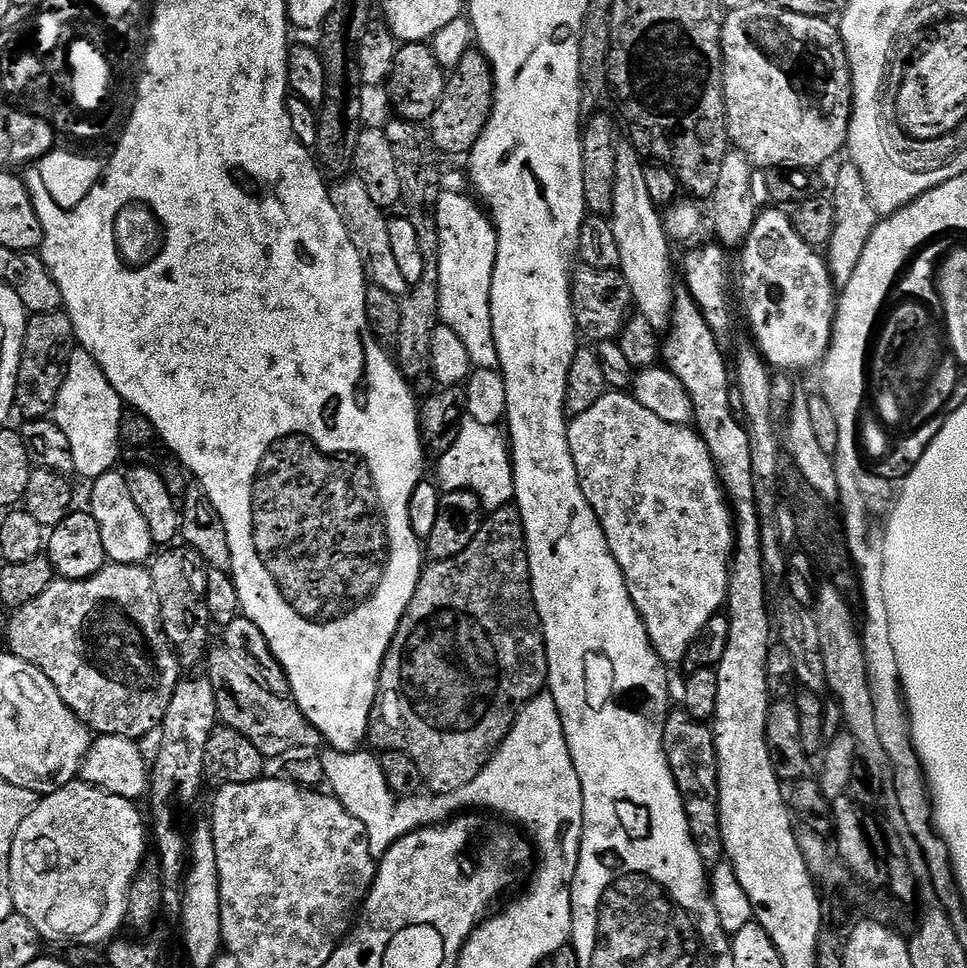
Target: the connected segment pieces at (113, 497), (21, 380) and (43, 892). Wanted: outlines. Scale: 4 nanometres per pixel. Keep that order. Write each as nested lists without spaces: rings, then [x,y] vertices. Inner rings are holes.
[[[120,470],[103,472],[97,480],[91,481],[90,487],[92,487],[90,511],[94,522],[98,524],[98,534],[102,534],[102,550],[105,557],[113,564],[143,565],[153,555],[154,545],[150,538],[148,523],[142,518],[142,512],[134,506],[134,498],[130,498],[124,472]]]
[[[61,310],[29,315],[16,379],[15,407],[21,412],[21,417],[39,420],[55,409],[58,390],[64,381],[64,370],[68,367],[68,353],[73,344],[74,329],[67,312]]]
[[[83,782],[67,784],[43,797],[26,822],[18,826],[18,834],[14,834],[10,854],[10,890],[14,894],[15,915],[26,918],[45,941],[107,945],[119,933],[116,931],[125,927],[130,882],[146,859],[146,820],[140,817],[136,807],[133,801]]]

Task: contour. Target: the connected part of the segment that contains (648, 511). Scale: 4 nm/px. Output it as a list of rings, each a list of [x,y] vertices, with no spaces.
[[[609,390],[586,414],[575,417],[568,425],[568,441],[570,442],[570,454],[574,458],[574,466],[578,470],[578,478],[582,486],[582,494],[586,494],[586,502],[594,510],[594,514],[600,520],[602,530],[606,534],[606,542],[622,570],[622,574],[628,583],[630,596],[634,602],[638,614],[648,631],[650,642],[656,647],[656,652],[665,665],[673,666],[685,659],[688,648],[698,638],[698,634],[725,607],[728,599],[728,582],[730,577],[730,565],[736,546],[736,530],[734,527],[734,513],[729,505],[724,486],[720,482],[720,473],[716,471],[716,464],[712,461],[710,450],[706,446],[704,437],[695,427],[668,422],[658,418],[651,410],[646,410],[635,398],[635,395],[627,391]]]

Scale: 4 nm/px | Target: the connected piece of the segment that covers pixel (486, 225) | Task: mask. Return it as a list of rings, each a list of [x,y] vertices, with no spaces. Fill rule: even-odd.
[[[444,190],[441,191],[440,201],[436,203],[436,225],[440,231],[439,319],[446,326],[450,326],[450,330],[454,330],[454,334],[458,334],[458,338],[462,338],[462,342],[466,346],[466,354],[470,354],[473,369],[499,369],[498,346],[494,342],[494,326],[490,314],[490,290],[496,261],[496,230],[492,227],[491,219],[482,211],[481,205],[471,195],[469,196],[463,196],[460,192]]]

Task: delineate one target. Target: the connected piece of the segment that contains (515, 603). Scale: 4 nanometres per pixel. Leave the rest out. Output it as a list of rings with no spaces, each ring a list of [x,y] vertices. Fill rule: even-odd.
[[[515,506],[499,508],[491,513],[481,524],[478,534],[474,534],[474,542],[462,550],[462,554],[454,554],[454,558],[432,560],[420,573],[420,581],[414,590],[414,598],[410,598],[410,606],[406,606],[406,614],[394,634],[388,647],[386,658],[380,671],[380,689],[376,692],[376,705],[368,719],[367,743],[373,749],[380,748],[384,752],[407,752],[420,771],[420,779],[428,784],[433,793],[443,794],[462,790],[488,764],[488,759],[495,754],[497,748],[512,729],[516,715],[533,700],[539,692],[545,691],[548,682],[548,651],[544,645],[544,631],[540,629],[540,616],[536,613],[536,603],[532,597],[532,575],[528,565],[528,543],[524,537],[524,523],[520,510]]]

